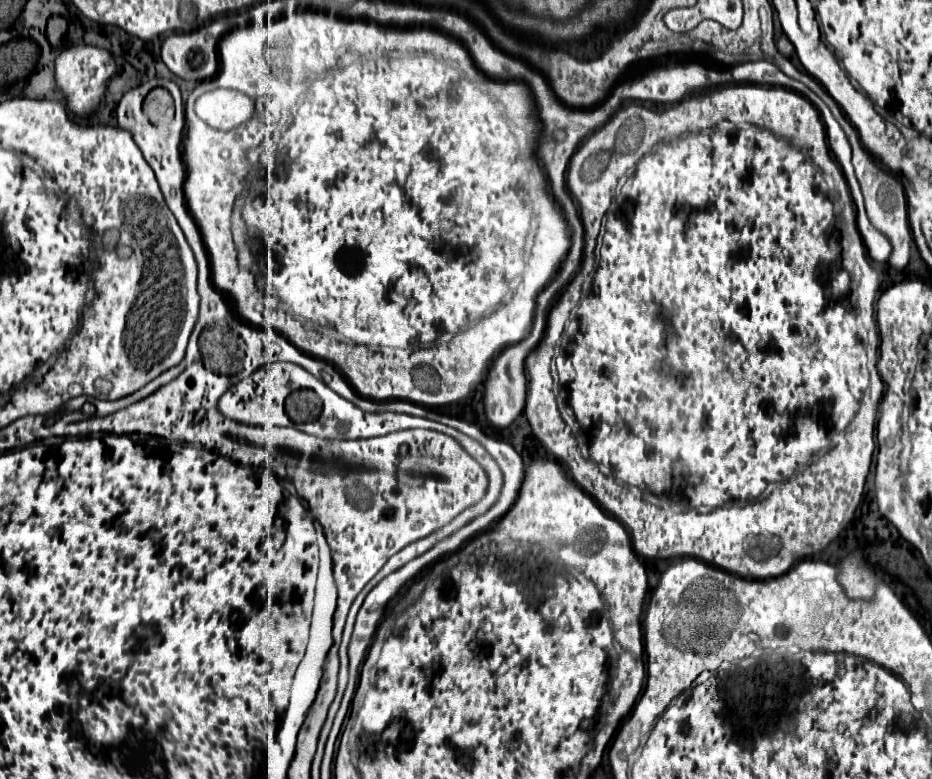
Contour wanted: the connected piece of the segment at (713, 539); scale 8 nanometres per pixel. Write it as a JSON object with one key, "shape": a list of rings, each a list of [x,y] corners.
{"shape":[[[755,84],[721,86],[691,96],[663,111],[631,102],[617,111],[603,128],[593,132],[579,146],[570,162],[567,189],[573,200],[579,202],[581,222],[585,228],[583,258],[595,256],[601,220],[615,196],[617,183],[623,177],[631,176],[621,188],[617,212],[607,218],[599,268],[593,276],[591,294],[582,297],[581,284],[591,272],[589,268],[593,266],[589,264],[593,260],[583,260],[581,270],[573,276],[569,286],[549,310],[547,330],[541,344],[527,356],[529,386],[525,416],[532,435],[549,454],[567,466],[573,480],[591,498],[595,498],[601,508],[605,508],[631,532],[633,548],[643,558],[665,560],[689,556],[743,578],[771,578],[781,576],[801,558],[823,552],[853,520],[861,502],[875,450],[875,422],[885,384],[876,366],[880,338],[873,306],[880,288],[880,276],[868,262],[863,238],[857,230],[850,190],[841,168],[829,154],[825,126],[817,108],[793,90]]]}

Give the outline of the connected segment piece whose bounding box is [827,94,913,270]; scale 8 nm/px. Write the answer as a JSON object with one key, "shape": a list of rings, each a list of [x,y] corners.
{"shape":[[[827,94],[827,106],[831,108],[833,116],[839,120],[841,128],[845,130],[847,134],[847,140],[853,148],[853,166],[855,166],[855,174],[857,174],[857,180],[861,184],[861,192],[865,196],[865,208],[867,208],[867,216],[871,220],[871,224],[883,232],[889,242],[891,242],[891,256],[889,256],[889,266],[897,268],[897,270],[903,270],[909,262],[909,254],[911,254],[911,242],[913,242],[913,236],[911,236],[911,228],[909,228],[909,218],[907,218],[907,198],[905,198],[905,190],[903,190],[903,184],[893,176],[889,174],[887,170],[879,168],[875,164],[875,160],[871,158],[871,154],[863,148],[861,140],[859,140],[859,134],[857,130],[853,128],[853,124],[847,120],[845,112],[839,108],[839,104]]]}

